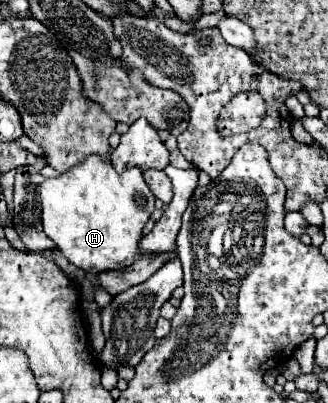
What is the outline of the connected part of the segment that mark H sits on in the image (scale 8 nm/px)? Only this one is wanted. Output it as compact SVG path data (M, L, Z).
M97 155L65 171L61 177L45 179L45 183L39 185L39 197L43 205L41 223L45 235L55 243L55 247L69 263L83 269L85 273L95 275L103 271L125 269L135 261L139 239L143 237L143 227L155 209L155 197L143 181L143 173L137 167L131 167L123 171L123 175L119 175L109 161L101 161Z

